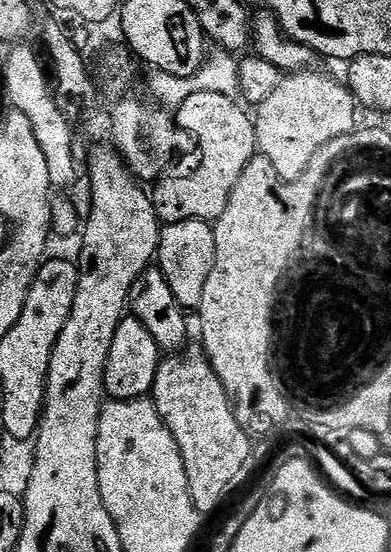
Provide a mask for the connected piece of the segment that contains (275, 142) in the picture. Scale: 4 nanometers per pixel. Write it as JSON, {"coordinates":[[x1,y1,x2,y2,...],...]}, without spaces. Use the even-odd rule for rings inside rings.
{"coordinates":[[295,70,284,75,281,86,277,86,265,102,257,105,253,116,258,151,273,162,273,170,277,170,280,180,288,182,302,181,307,167,316,163,329,142,348,136,357,128,357,105,346,83,339,81,338,84,323,72,307,71]]}

